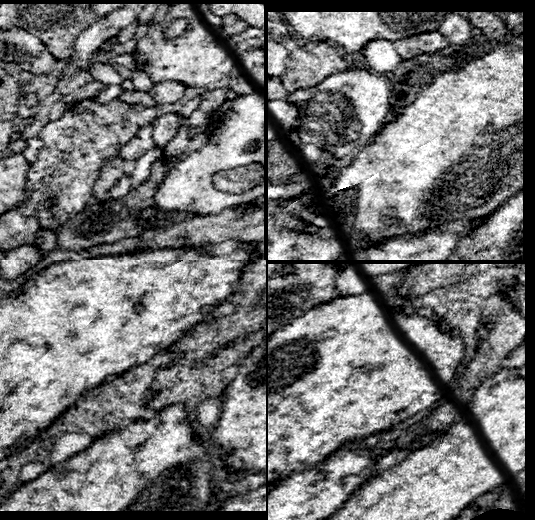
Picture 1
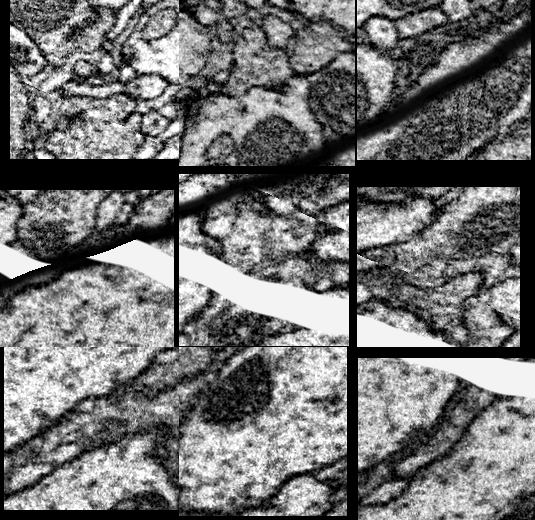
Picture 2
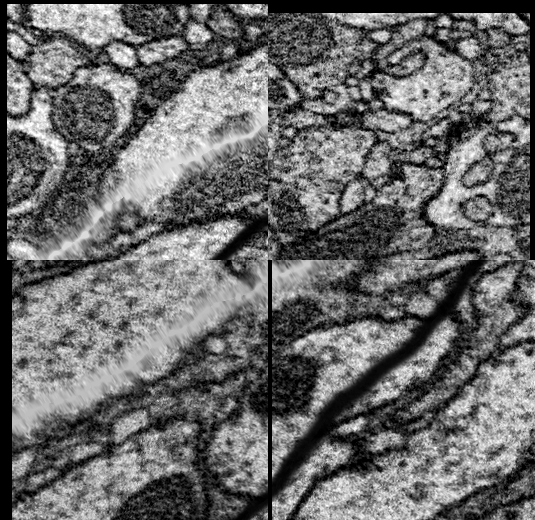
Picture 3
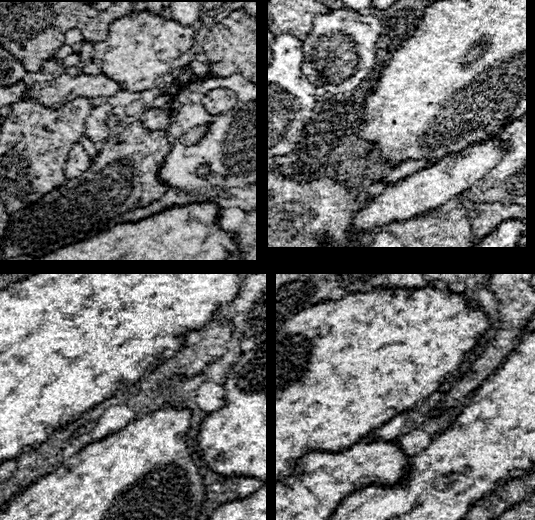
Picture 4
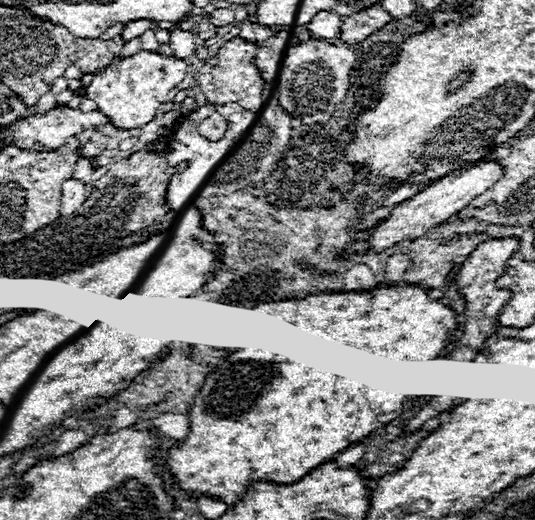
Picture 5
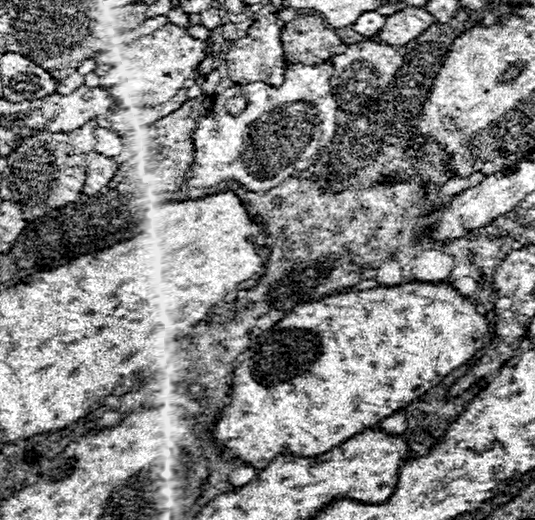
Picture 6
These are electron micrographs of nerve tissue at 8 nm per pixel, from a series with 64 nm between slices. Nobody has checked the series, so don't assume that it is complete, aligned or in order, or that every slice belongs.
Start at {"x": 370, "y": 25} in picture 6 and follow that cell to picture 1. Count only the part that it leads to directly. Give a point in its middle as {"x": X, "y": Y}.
{"x": 380, "y": 54}

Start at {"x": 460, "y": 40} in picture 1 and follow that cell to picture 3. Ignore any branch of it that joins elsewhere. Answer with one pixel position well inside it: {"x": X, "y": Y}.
{"x": 197, "y": 35}

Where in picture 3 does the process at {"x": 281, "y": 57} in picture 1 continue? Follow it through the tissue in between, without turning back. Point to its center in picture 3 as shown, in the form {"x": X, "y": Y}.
{"x": 18, "y": 48}

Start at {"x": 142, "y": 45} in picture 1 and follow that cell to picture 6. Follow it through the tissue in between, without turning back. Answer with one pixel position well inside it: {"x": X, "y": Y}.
{"x": 152, "y": 69}

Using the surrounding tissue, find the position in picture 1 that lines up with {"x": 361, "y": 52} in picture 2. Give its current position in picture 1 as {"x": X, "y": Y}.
{"x": 357, "y": 74}

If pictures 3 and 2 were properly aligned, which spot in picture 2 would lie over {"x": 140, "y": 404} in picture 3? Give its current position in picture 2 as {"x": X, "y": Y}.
{"x": 121, "y": 404}

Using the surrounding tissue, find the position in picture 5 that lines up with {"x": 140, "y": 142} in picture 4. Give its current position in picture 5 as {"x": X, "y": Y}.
{"x": 136, "y": 174}

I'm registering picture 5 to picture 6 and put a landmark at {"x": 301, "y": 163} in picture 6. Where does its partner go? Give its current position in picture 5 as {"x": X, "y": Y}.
{"x": 260, "y": 167}

